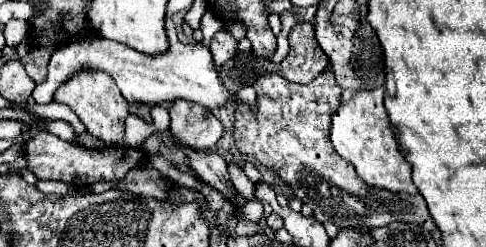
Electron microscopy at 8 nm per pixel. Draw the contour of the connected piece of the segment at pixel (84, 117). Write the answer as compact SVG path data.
M83 69L65 83L61 83L61 87L55 91L53 101L69 105L93 137L103 139L107 145L123 143L123 125L129 115L129 103L123 99L111 75L103 75L103 71L97 69Z

